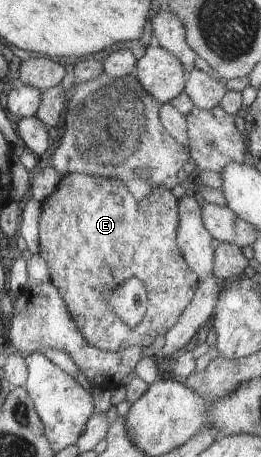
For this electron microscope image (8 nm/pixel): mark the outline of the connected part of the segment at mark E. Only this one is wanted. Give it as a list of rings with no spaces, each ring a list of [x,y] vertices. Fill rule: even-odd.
[[[77,172],[62,177],[53,193],[42,203],[38,254],[49,263],[50,283],[57,287],[71,317],[92,346],[112,352],[133,346],[145,349],[159,335],[165,337],[179,321],[183,310],[195,295],[200,279],[189,267],[176,244],[180,220],[178,211],[178,199],[166,185],[150,188],[145,198],[139,200],[119,178]],[[129,277],[140,279],[149,296],[149,309],[142,322],[134,328],[129,328],[117,318],[103,299],[107,289],[113,289],[117,283],[123,283]]]

